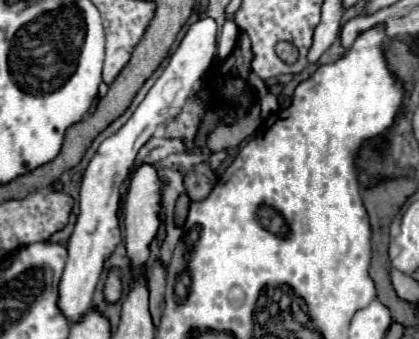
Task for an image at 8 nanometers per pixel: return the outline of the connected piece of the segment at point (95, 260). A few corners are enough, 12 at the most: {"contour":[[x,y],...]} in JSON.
{"contour":[[212,18],[188,28],[132,118],[82,178],[58,284],[68,322],[90,310],[122,242],[116,210],[138,150],[216,58]]}

